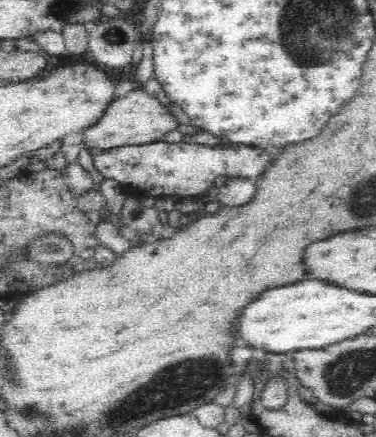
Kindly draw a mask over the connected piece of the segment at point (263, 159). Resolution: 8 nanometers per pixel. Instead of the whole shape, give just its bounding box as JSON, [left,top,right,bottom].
[93,140,272,196]

